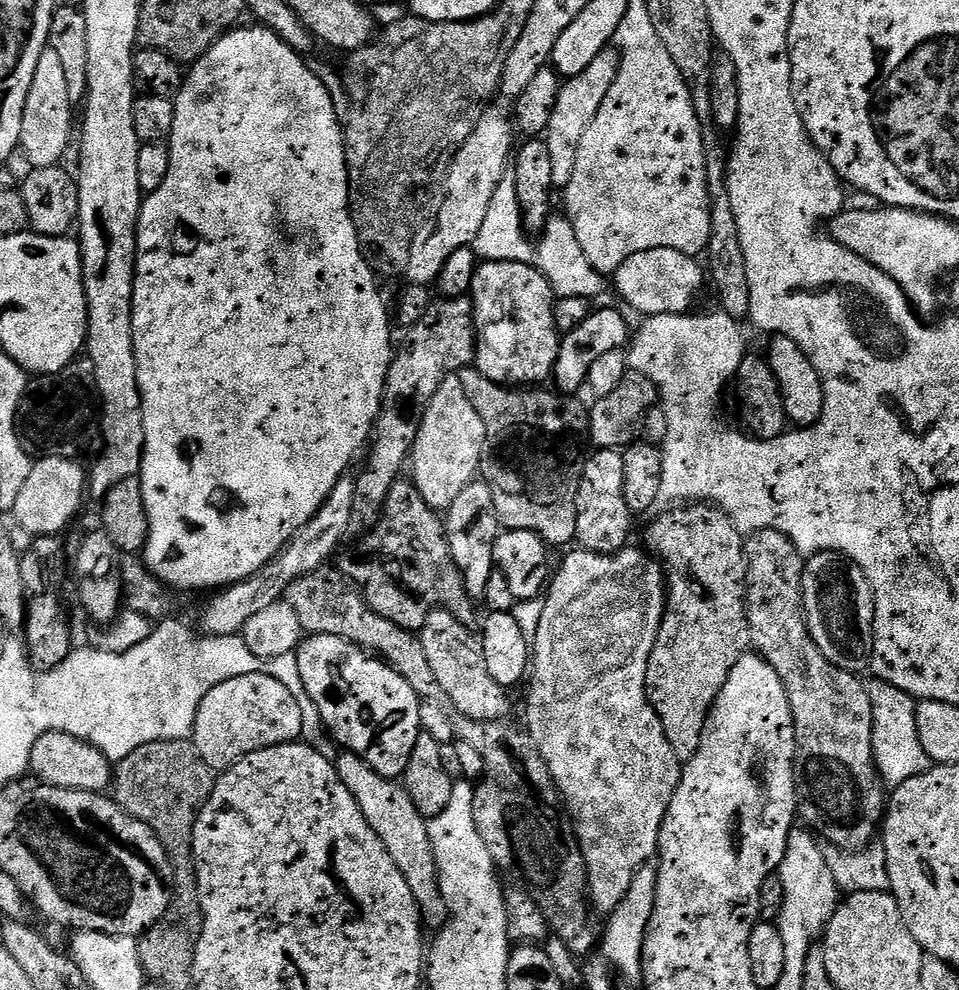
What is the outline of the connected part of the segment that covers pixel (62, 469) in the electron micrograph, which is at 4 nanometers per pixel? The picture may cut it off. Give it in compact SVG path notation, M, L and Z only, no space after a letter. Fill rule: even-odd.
M46 456L37 459L33 463L30 470L30 478L26 478L26 483L22 486L22 490L18 490L18 498L11 501L10 512L32 537L55 536L63 533L63 528L75 518L76 511L79 510L84 496L86 500L86 468L83 468L80 462L76 460Z

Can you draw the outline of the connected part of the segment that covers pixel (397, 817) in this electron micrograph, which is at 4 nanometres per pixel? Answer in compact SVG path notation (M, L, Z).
M344 750L337 755L334 763L342 786L350 790L366 822L370 822L382 846L386 846L390 858L394 858L394 866L402 870L402 878L406 878L406 886L410 886L410 894L414 894L414 902L420 907L421 921L425 925L443 925L446 919L446 909L436 878L436 859L430 842L426 817L420 813L418 806L414 806L403 783L388 780L382 774L378 774L362 757Z

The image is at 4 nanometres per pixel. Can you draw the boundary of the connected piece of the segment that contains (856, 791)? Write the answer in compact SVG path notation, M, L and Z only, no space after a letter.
M767 528L761 532L751 533L747 537L744 546L744 555L748 558L748 582L746 585L746 595L748 597L748 630L750 633L750 644L759 655L764 657L768 664L774 666L778 678L782 678L782 686L788 695L788 701L792 707L792 717L796 727L796 762L799 767L796 769L796 786L798 789L798 800L812 811L812 816L816 820L821 820L825 824L824 832L828 835L827 843L841 850L863 850L877 839L878 829L881 827L886 811L886 787L881 780L879 770L876 768L875 758L872 756L872 706L870 694L865 688L865 681L857 673L847 672L838 666L834 666L818 650L814 638L808 629L808 622L804 614L804 591L802 590L802 574L804 573L805 557L800 555L799 550L790 542L786 534L782 534L773 528Z

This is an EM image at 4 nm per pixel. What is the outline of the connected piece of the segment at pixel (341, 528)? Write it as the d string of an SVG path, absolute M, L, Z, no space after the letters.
M355 479L339 480L334 490L330 490L326 502L322 502L318 514L314 514L314 518L310 518L310 522L306 522L306 526L302 526L302 530L294 534L294 538L284 547L283 552L266 566L262 566L262 570L258 570L253 576L230 584L213 595L216 597L209 602L208 609L204 612L203 631L210 636L235 636L243 633L246 622L250 622L254 614L266 610L266 606L281 603L288 595L289 586L298 582L298 578L325 567L331 561L328 559L337 555L341 547L339 544L343 542L344 535L352 524L352 515L357 515L357 512Z

